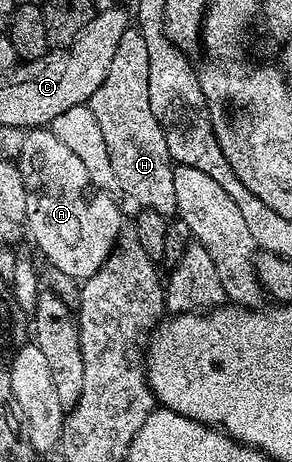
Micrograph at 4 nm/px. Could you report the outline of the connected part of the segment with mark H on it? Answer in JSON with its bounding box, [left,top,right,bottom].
[86,28,176,216]

